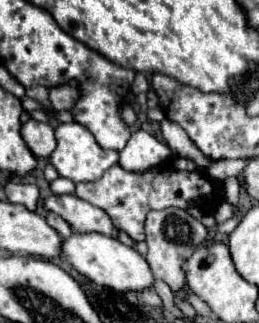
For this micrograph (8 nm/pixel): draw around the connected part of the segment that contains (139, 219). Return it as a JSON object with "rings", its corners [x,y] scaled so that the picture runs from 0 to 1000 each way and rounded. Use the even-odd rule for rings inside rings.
{"rings":[[[668,480],[660,492],[645,492],[637,505],[552,529],[552,536],[506,536],[467,523],[459,511],[413,523],[398,536],[398,548],[382,548],[375,560],[351,567],[305,567],[297,610],[313,610],[320,622],[398,647],[436,697],[459,715],[483,715],[514,746],[552,746],[560,721],[552,721],[552,690],[560,690],[560,666],[583,647],[637,647],[637,641],[699,641],[722,647],[730,635],[761,635],[815,659],[846,628],[853,628],[853,604],[838,573],[792,548],[792,529],[768,523],[737,492],[707,492]]]}

